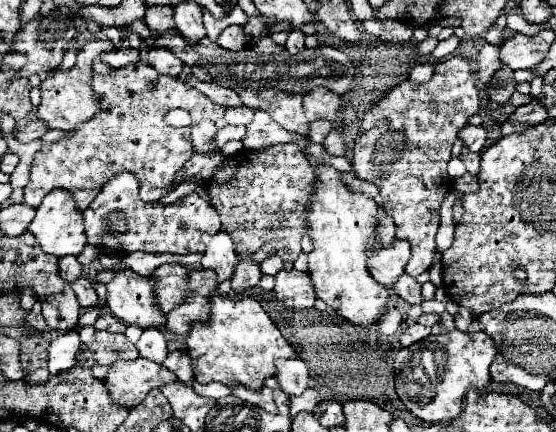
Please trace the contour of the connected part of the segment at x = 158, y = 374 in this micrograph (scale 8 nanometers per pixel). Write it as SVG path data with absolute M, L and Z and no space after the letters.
M143 357L135 361L113 363L111 371L103 379L111 397L127 409L141 403L141 399L145 399L151 389L163 387L171 381L177 381L177 377L169 369Z

